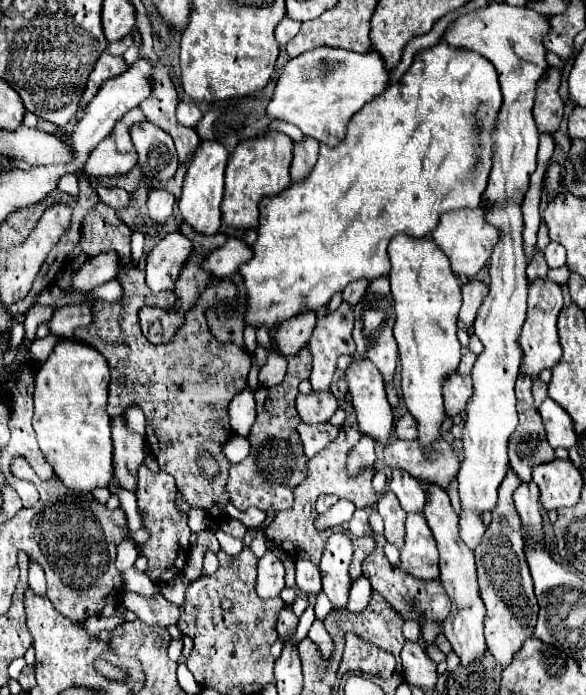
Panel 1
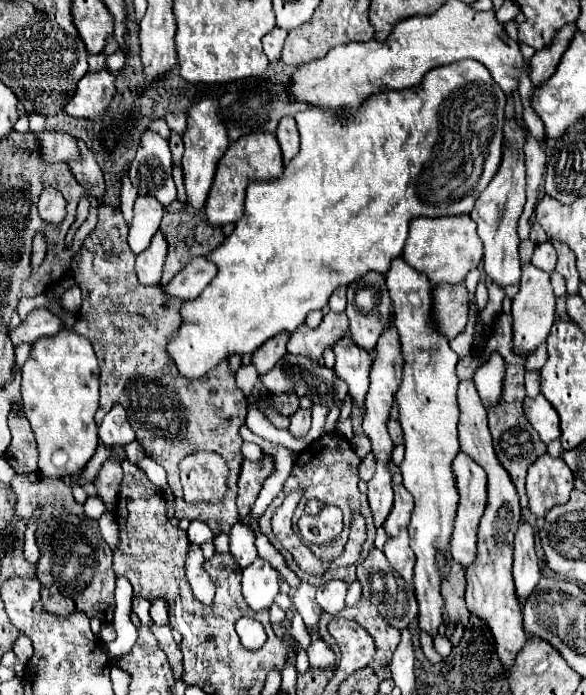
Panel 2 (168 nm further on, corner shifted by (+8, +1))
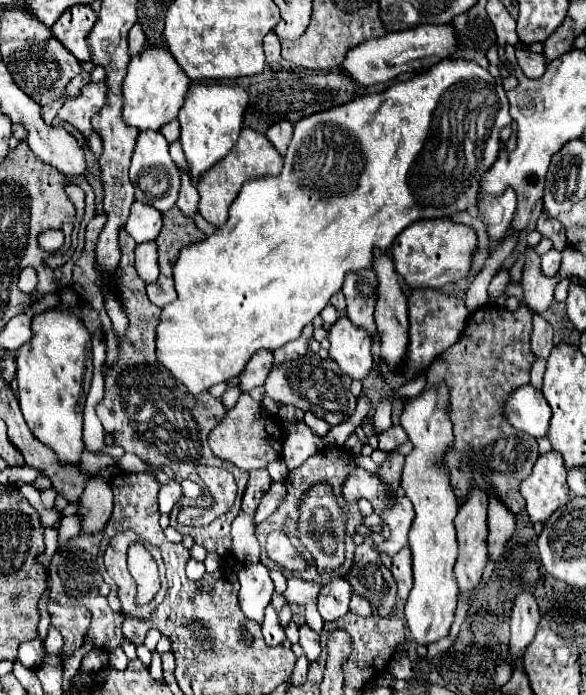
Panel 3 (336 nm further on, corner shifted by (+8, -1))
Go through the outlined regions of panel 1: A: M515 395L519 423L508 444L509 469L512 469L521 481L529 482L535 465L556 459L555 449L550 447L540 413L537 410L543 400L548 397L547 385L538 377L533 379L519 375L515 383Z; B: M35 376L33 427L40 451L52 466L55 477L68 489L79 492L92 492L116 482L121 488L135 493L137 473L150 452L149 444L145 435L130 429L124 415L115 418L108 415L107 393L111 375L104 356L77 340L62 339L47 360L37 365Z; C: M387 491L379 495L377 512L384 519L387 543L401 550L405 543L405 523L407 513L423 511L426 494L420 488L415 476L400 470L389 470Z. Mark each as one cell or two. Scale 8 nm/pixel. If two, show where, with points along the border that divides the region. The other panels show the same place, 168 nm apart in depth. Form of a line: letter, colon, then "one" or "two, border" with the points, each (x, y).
A: two, border (533, 379), (530, 390), (533, 405), (536, 409)
B: two, border (111, 418), (112, 468), (113, 477), (116, 481)
C: two, border (387, 490), (389, 489), (395, 495), (399, 505), (406, 513)

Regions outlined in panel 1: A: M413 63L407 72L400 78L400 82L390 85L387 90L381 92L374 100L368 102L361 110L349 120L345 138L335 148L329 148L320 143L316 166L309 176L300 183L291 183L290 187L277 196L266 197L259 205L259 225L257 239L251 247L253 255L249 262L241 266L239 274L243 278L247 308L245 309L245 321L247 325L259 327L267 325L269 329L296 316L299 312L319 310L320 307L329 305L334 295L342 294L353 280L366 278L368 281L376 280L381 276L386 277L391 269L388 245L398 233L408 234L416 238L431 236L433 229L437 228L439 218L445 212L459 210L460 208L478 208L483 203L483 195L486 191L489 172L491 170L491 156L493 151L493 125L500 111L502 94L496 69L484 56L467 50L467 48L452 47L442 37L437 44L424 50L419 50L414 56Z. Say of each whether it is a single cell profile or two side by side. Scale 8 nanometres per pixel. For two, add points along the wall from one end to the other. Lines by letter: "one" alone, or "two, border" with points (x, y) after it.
A: one

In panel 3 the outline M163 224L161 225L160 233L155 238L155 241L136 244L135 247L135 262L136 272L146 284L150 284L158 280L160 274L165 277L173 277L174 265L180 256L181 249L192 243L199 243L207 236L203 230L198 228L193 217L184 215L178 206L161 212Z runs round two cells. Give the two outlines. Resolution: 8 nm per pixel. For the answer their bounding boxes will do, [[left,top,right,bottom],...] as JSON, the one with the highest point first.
[[155,206,207,277],[134,241,160,284]]

